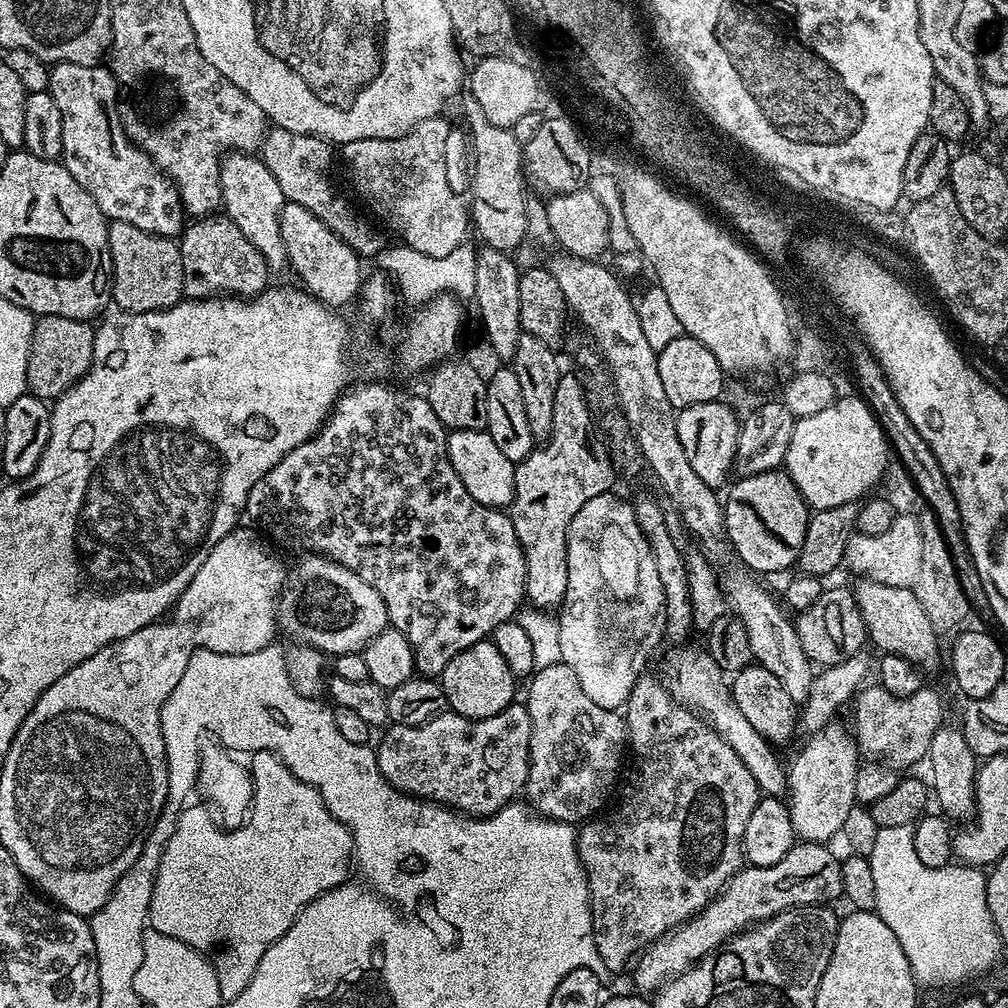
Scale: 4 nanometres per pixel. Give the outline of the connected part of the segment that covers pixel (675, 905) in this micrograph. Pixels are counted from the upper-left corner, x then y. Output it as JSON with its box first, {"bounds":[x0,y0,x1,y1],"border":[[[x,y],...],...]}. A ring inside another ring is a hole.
{"bounds":[576,675,762,974],"border":[[[641,675],[630,694],[622,715],[626,729],[626,744],[630,749],[630,764],[632,760],[632,773],[628,776],[628,785],[624,789],[622,789],[623,787],[619,789],[619,792],[621,792],[620,797],[618,797],[619,792],[615,797],[615,800],[617,799],[616,804],[614,800],[599,814],[591,817],[579,829],[576,837],[578,854],[588,879],[588,897],[592,903],[594,946],[598,946],[598,954],[602,957],[602,962],[606,962],[609,973],[612,974],[622,971],[624,967],[627,969],[633,963],[634,957],[642,953],[649,944],[654,943],[658,938],[662,938],[667,932],[673,932],[678,925],[685,924],[687,920],[697,916],[716,897],[716,893],[727,884],[728,879],[734,873],[740,871],[745,863],[744,835],[746,834],[746,822],[750,822],[750,814],[754,810],[754,806],[762,799],[762,793],[754,780],[754,775],[750,774],[738,754],[730,748],[706,719],[701,718],[691,708],[680,704],[661,681],[659,684],[652,676]]]}

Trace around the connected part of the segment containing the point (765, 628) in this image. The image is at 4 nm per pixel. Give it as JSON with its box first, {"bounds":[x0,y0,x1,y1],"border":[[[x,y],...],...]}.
{"bounds":[723,571,814,702],"border":[[[745,571],[732,572],[723,577],[723,593],[727,597],[727,607],[731,615],[746,626],[746,638],[750,638],[750,650],[753,661],[761,664],[786,689],[786,694],[797,702],[802,702],[810,694],[810,686],[814,679],[814,665],[806,658],[806,650],[802,650],[802,642],[798,642],[795,623],[784,614],[775,600],[762,588],[751,575]]]}

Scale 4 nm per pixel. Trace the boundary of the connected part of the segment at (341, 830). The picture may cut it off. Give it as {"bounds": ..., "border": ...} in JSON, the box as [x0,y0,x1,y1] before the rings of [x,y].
{"bounds":[148,752,354,1001],"border":[[[272,752],[255,753],[251,760],[252,803],[246,819],[239,826],[226,830],[230,832],[223,832],[216,825],[216,822],[218,823],[217,817],[203,803],[200,803],[201,805],[195,804],[195,802],[189,803],[182,810],[182,814],[178,814],[178,826],[174,826],[174,835],[166,844],[166,850],[162,854],[162,862],[158,864],[154,894],[150,897],[150,910],[148,911],[148,923],[151,928],[192,947],[212,964],[220,983],[221,1001],[238,998],[238,994],[242,994],[242,990],[246,990],[246,986],[250,986],[250,982],[258,970],[258,962],[262,958],[262,954],[266,954],[266,950],[270,950],[270,946],[274,946],[274,942],[278,942],[278,938],[282,938],[282,934],[286,934],[286,930],[290,930],[290,926],[294,926],[298,914],[306,905],[317,900],[323,892],[334,890],[345,883],[349,879],[348,867],[351,864],[353,867],[354,864],[352,831],[342,822],[338,822],[338,818],[334,818],[334,814],[330,814],[330,810],[326,810],[326,802],[322,802],[322,794],[318,794],[318,790],[314,790],[314,786],[302,782]]]}

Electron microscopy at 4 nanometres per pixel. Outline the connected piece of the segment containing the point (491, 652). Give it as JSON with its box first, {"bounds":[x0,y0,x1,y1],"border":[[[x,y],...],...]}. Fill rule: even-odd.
{"bounds":[438,639,518,720],"border":[[[491,639],[479,640],[474,646],[462,650],[462,654],[450,658],[438,679],[447,707],[471,720],[490,718],[506,710],[513,703],[515,696],[512,695],[518,684],[517,677],[510,674],[510,666],[506,666],[506,658],[502,658],[498,646],[494,646]]]}

